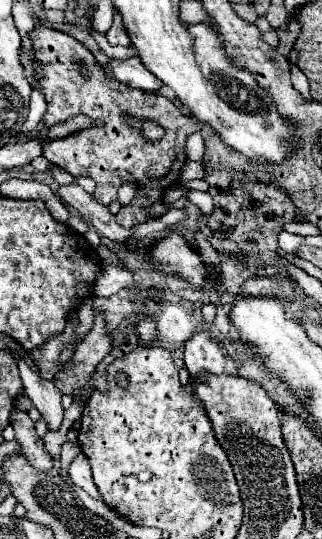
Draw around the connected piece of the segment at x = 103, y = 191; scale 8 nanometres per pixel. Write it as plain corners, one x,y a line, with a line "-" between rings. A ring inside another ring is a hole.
36,26
32,32
34,52
36,60
40,60
44,68
44,76
40,78
40,86
48,100
48,110
44,114
44,126
38,132
38,138
42,140
44,156
58,168
64,168
74,178
88,176
96,182
94,198
108,206
108,202
116,200
116,190
122,182
132,180
140,188
146,188
148,198
140,198
132,202
132,216
126,216
124,228
130,228
132,224
140,224
148,220
146,206
152,202
162,202
162,188
172,186
170,182
176,182
180,176
180,170
186,164
186,138
194,132
200,132
204,124
196,122
192,116
186,116
180,112
180,108
168,100
166,96
158,92
144,92
144,90
132,90
124,84
118,84
118,80
108,78
104,68
94,60
94,56
84,48
76,38
62,34
58,30
-
128,112
138,118
150,118
158,122
166,134
162,142
148,142
140,132
130,128
120,114
-
74,116
88,116
96,122
92,128
86,128
82,132
76,132
66,138
50,140
46,134
52,126
74,118

